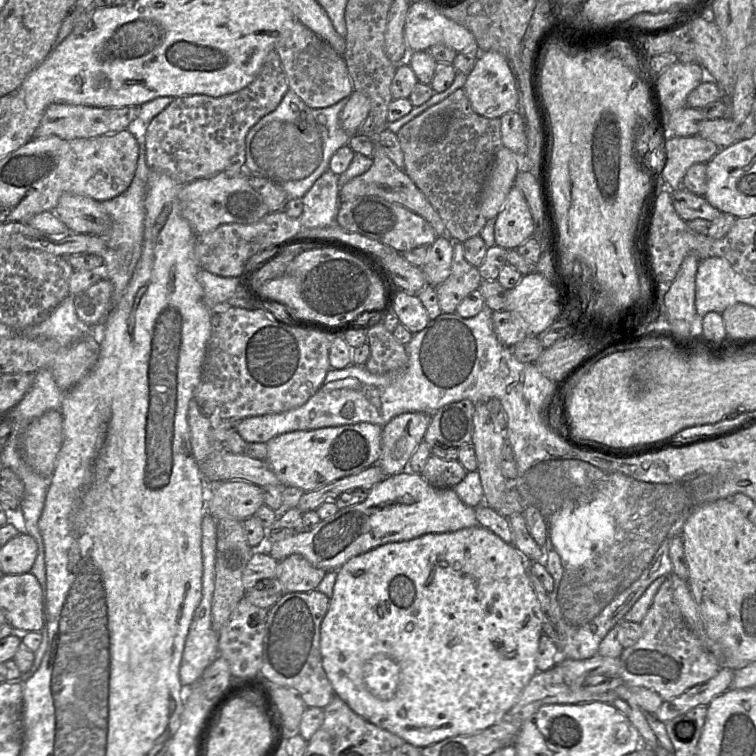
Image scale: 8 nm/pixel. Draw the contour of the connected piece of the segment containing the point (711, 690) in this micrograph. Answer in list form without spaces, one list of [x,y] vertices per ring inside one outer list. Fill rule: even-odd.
[[[721,667],[708,681],[689,688],[671,700],[663,701],[653,714],[654,717],[666,723],[697,706],[707,706],[715,697],[730,689],[734,672],[733,669]]]

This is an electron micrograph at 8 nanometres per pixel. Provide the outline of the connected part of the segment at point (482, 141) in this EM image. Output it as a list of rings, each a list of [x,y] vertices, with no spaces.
[[[460,88],[403,125],[397,135],[404,154],[404,171],[439,213],[448,230],[448,236],[453,241],[463,243],[479,235],[488,221],[481,213],[481,193],[496,153],[503,146],[500,118],[486,118],[477,114],[464,88]]]

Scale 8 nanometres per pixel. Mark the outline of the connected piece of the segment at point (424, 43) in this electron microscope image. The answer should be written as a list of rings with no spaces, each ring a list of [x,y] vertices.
[[[423,1],[408,8],[404,38],[410,52],[428,51],[435,44],[445,44],[457,53],[463,49],[479,49],[473,34],[462,25],[439,13]]]

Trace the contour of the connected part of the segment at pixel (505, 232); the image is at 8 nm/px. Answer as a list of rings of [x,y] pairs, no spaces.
[[[513,186],[504,207],[496,217],[496,245],[517,249],[529,238],[537,236],[537,225],[522,191]]]

